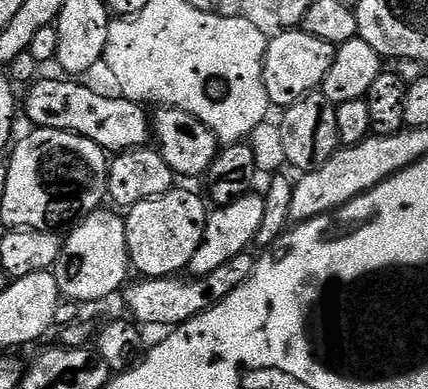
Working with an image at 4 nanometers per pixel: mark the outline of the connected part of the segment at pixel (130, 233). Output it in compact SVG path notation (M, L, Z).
M179 190L141 201L126 212L127 252L131 267L139 270L140 276L165 279L183 273L179 271L186 272L193 261L193 253L197 253L201 245L201 237L205 237L209 207L204 196Z

